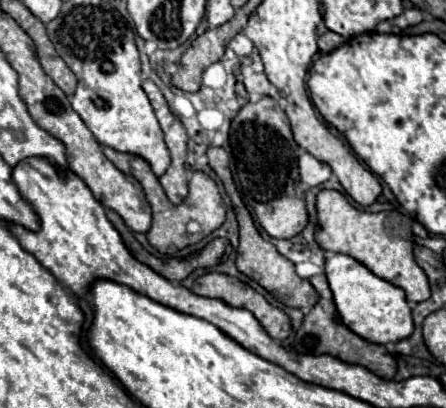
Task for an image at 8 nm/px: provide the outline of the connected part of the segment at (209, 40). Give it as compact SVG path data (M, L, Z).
M208 29L186 49L178 63L178 71L172 75L172 83L182 91L198 91L202 85L204 69L222 59L224 49L226 45L218 37L216 29Z

